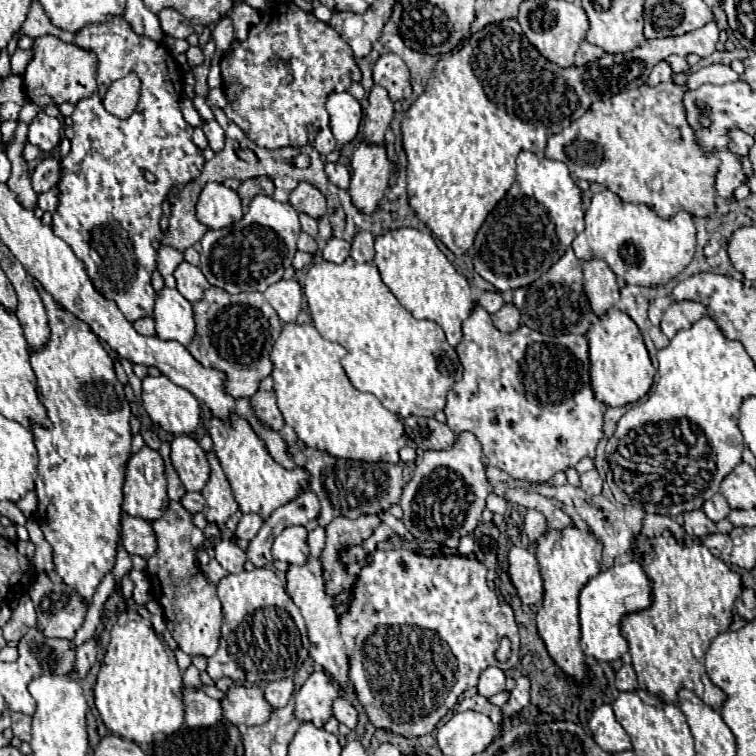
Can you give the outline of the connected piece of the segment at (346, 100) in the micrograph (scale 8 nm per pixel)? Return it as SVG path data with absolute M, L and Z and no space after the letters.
M346 91L332 93L326 101L326 109L330 113L330 127L340 145L350 143L360 127L362 109L360 103Z

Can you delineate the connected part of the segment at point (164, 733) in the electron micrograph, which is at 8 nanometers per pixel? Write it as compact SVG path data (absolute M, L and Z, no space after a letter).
M120 613L94 687L94 703L108 731L134 743L152 743L176 733L184 723L180 687L182 671L164 637L140 613Z

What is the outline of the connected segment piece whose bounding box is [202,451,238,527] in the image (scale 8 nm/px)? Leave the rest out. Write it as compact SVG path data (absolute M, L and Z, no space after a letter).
M214 451L208 453L208 461L210 461L210 479L206 483L206 487L202 489L202 495L206 499L206 505L204 505L204 515L210 523L216 523L216 525L224 525L224 521L236 513L238 509L238 503L234 499L234 493L232 493L232 487L218 463L218 457L214 455Z

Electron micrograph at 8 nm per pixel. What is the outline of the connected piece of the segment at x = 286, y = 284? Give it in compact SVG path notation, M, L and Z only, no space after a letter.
M294 279L278 281L264 291L266 301L276 309L278 317L284 323L296 321L296 315L302 309L303 290Z

